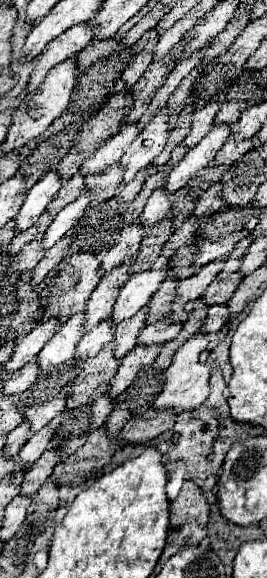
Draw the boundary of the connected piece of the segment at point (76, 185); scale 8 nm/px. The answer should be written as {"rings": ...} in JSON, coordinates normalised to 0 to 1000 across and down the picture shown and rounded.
{"rings":[[[300,301],[270,304],[270,308],[232,322],[232,329],[217,329],[202,349],[187,349],[187,356],[172,356],[172,370],[180,370],[187,377],[202,377],[202,374],[217,370],[217,363],[232,363],[247,353],[262,353],[262,349],[285,346],[285,339],[292,339],[292,332],[300,332],[307,325],[315,325],[315,304],[300,304]]]}

